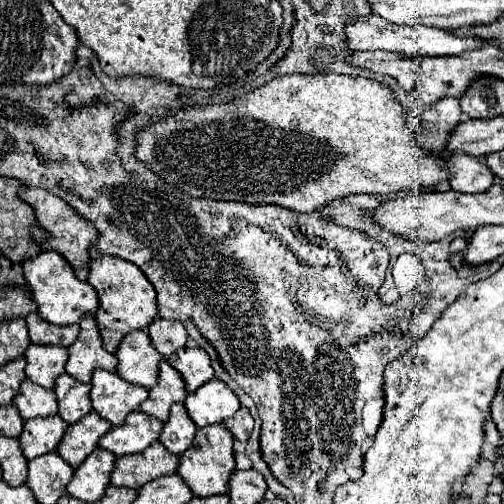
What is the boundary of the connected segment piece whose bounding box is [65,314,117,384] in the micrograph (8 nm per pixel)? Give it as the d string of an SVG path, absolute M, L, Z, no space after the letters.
M85 314L79 326L81 330L79 330L77 340L67 348L69 358L65 364L65 372L83 384L89 384L93 370L103 368L103 370L113 372L117 366L117 358L115 354L109 354L107 350L103 350L93 314Z

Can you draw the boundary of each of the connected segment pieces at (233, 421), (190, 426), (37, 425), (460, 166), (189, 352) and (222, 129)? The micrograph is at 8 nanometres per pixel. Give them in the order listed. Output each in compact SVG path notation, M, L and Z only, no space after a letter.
M239 408L239 412L235 412L223 424L225 424L225 428L231 430L233 438L237 438L239 442L247 442L247 438L251 436L251 430L253 430L253 418L247 408Z
M173 404L167 422L163 424L163 430L159 434L159 442L173 454L183 454L195 436L197 426L189 418L183 404Z
M57 414L47 416L47 418L25 420L23 432L19 436L19 444L21 444L25 458L31 460L51 450L57 450L65 430L67 430L67 424Z
M449 154L445 158L449 158L449 170L453 170L453 178L449 178L449 184L457 192L463 192L463 194L483 192L495 180L491 170L475 156Z
M181 348L167 356L169 364L181 372L181 378L185 380L185 390L193 392L201 384L209 382L213 378L213 368L211 360L205 350L201 348Z
M291 74L291 76L273 78L271 82L263 84L261 88L251 90L231 102L213 104L213 106L187 106L187 108L179 108L175 114L171 110L159 122L151 122L143 130L135 132L135 144L137 144L135 156L143 164L147 164L147 168L153 174L163 178L169 186L175 186L195 198L213 198L213 200L249 202L249 204L273 204L273 206L289 208L293 212L315 212L315 210L323 208L327 202L331 202L335 198L345 198L349 194L385 196L395 190L407 190L415 184L429 188L429 186L435 186L437 182L449 178L449 172L445 172L439 166L443 156L435 158L435 156L425 154L423 148L417 144L415 134L405 126L405 120L407 120L405 108L399 102L395 102L391 88L387 88L375 80L367 80L361 76L343 76L343 74L313 74L313 76L311 74Z

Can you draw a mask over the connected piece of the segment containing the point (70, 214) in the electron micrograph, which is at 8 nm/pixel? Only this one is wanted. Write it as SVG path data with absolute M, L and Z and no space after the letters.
M23 186L23 188L19 190L19 198L25 200L25 202L33 208L35 218L37 218L37 226L49 234L45 242L37 242L37 244L43 246L45 250L51 248L51 250L59 252L59 254L71 264L75 276L77 276L79 280L87 280L87 274L89 274L89 268L87 268L87 262L89 262L87 248L89 248L89 246L95 242L95 238L97 238L95 226L93 226L91 222L87 222L85 218L81 218L81 216L79 216L71 206L67 206L61 198L49 194L49 192L45 192L45 190L41 190L41 188L25 188L25 186Z

